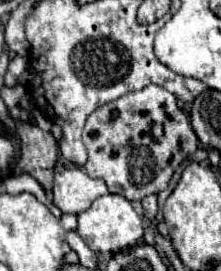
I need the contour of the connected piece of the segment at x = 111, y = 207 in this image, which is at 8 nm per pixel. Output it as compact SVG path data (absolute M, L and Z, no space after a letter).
M112 193L102 195L84 213L78 215L78 235L86 241L86 245L92 251L98 251L102 255L134 247L142 239L142 233L144 233L142 219L132 209L130 201L124 199L122 195L112 195Z

